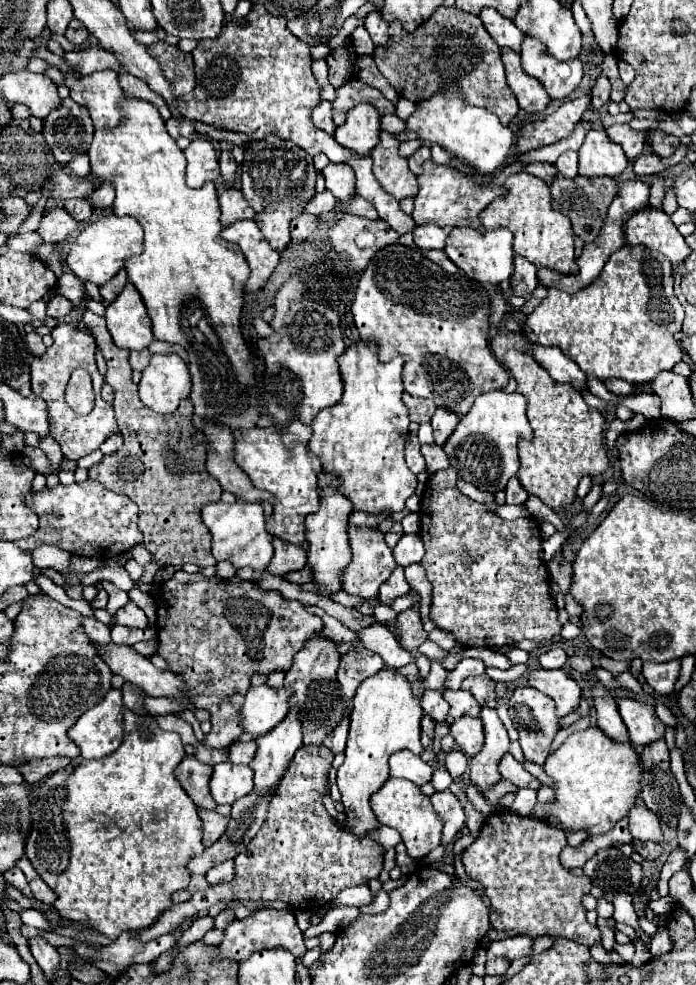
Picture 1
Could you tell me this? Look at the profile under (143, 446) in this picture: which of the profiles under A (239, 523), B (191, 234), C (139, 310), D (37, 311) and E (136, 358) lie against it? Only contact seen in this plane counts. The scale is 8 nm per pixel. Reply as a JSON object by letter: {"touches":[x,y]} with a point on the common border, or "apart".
{"A":{"touches":[208,528]},"B":{"touches":[192,405]},"C":{"touches":[111,336]},"D":"apart","E":{"touches":[129,361]}}

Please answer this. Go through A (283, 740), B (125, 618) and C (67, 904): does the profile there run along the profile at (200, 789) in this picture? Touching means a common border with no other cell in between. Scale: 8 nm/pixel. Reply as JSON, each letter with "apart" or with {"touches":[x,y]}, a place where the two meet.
{"A":"apart","B":"apart","C":{"touches":[182,786]}}

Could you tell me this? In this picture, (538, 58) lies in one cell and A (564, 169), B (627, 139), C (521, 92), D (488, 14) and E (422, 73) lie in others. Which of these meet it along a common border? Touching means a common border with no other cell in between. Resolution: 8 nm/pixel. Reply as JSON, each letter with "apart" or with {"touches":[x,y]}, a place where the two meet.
{"A":"apart","B":"apart","C":{"touches":[534,77]},"D":{"touches":[521,44]},"E":"apart"}

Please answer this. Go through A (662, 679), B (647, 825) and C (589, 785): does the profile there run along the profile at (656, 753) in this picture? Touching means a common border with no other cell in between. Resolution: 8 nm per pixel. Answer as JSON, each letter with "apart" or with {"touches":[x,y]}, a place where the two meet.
{"A":"apart","B":{"touches":[655,814]},"C":{"touches":[640,772]}}

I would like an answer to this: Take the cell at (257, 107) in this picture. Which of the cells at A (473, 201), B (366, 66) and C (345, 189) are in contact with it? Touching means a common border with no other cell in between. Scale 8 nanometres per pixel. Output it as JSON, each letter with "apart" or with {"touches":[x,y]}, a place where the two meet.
{"A":{"touches":[413,220]},"B":"apart","C":{"touches":[352,169]}}

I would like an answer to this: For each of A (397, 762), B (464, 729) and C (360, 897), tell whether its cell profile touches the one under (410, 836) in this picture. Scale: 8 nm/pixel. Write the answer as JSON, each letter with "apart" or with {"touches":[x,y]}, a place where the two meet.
{"A":{"touches":[405,779]},"B":"apart","C":"apart"}

